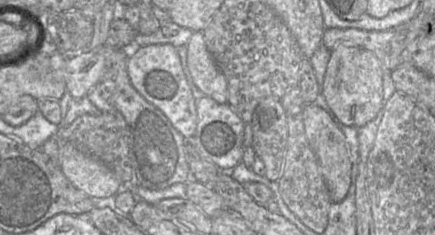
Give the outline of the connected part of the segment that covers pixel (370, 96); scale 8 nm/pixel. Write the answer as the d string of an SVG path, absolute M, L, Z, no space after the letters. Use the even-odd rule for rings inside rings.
M338 45L330 52L321 92L342 124L360 128L373 120L381 109L382 81L383 69L373 52L355 46Z

